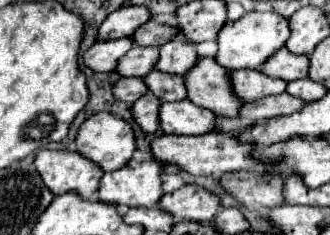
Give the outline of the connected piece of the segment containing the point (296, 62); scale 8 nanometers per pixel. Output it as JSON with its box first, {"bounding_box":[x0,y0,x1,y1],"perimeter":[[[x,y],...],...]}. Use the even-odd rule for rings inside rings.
{"bounding_box":[262,48,310,82],"perimeter":[[[282,48],[282,50],[278,50],[278,54],[274,54],[274,58],[270,58],[270,62],[266,62],[262,72],[270,74],[274,78],[282,78],[286,82],[292,82],[292,80],[306,78],[308,68],[310,68],[308,56],[292,54],[290,50]]]}

